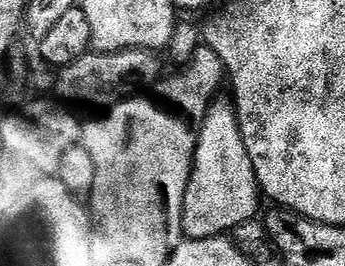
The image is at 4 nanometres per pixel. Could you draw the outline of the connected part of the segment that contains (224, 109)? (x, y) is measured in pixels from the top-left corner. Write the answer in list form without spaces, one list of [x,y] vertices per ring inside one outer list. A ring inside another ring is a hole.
[[[215,100],[206,112],[206,118],[199,130],[198,147],[194,152],[194,169],[190,172],[190,182],[186,188],[186,198],[182,208],[182,232],[191,241],[208,239],[229,234],[240,223],[255,220],[260,198],[258,176],[252,165],[248,147],[244,145],[244,135],[238,126],[238,114],[229,100]]]

